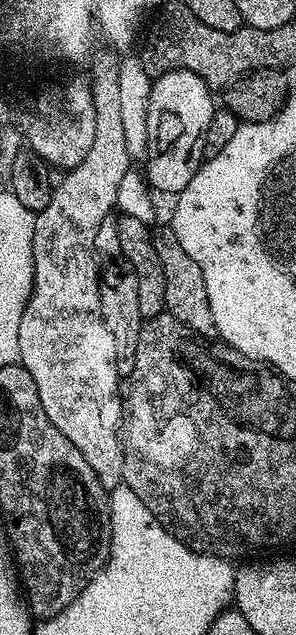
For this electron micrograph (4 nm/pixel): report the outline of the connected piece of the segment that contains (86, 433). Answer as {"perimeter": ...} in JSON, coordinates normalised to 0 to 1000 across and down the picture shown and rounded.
{"perimeter":[[[331,90],[321,93],[318,104],[304,109],[304,121],[297,120],[311,162],[324,175],[324,213],[311,213],[311,231],[297,238],[297,244],[284,244],[277,255],[253,266],[233,268],[213,277],[223,280],[209,287],[199,283],[186,290],[182,306],[162,320],[162,326],[135,331],[115,343],[115,403],[122,406],[115,413],[115,450],[101,454],[101,468],[88,472],[88,488],[81,488],[68,502],[68,553],[61,554],[61,569],[88,580],[95,591],[108,591],[108,597],[122,603],[122,616],[135,622],[149,654],[162,654],[162,660],[176,660],[189,679],[203,679],[203,685],[216,685],[216,691],[230,691],[230,698],[243,698],[243,704],[257,704],[257,710],[270,710],[270,717],[284,717],[297,735],[311,735],[324,754],[338,754],[338,761],[365,773],[389,770],[395,764],[416,762],[419,723],[412,721],[416,696],[405,693],[405,671],[419,663],[419,631],[405,624],[405,606],[399,613],[405,595],[385,576],[392,540],[378,540],[378,521],[365,521],[365,515],[351,515],[351,496],[338,490],[338,411],[318,397],[318,384],[324,383],[324,364],[338,364],[338,351],[351,351],[351,345],[375,340],[402,321],[409,282],[416,282],[426,271],[446,266],[446,252],[419,219],[416,186],[405,181],[399,106],[402,98],[389,91]]]}

